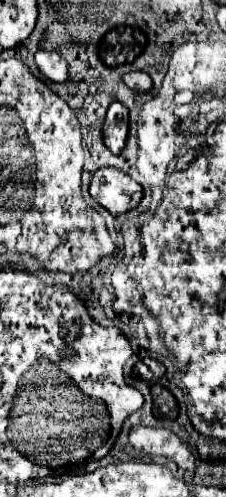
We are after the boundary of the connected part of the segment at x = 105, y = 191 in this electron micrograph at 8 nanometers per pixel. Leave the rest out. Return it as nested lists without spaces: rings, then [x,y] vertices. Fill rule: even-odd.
[[[102,167],[92,177],[90,195],[114,217],[120,217],[130,209],[138,207],[144,197],[144,189],[124,171],[114,167]]]

